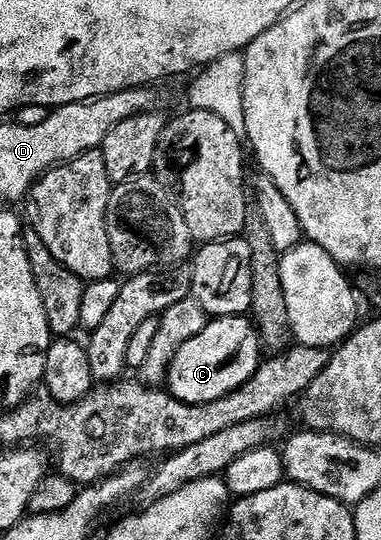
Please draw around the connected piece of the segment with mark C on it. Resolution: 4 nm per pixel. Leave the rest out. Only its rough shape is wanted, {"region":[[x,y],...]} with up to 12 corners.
{"region":[[243,315],[210,318],[169,367],[184,403],[219,401],[263,362]]}

